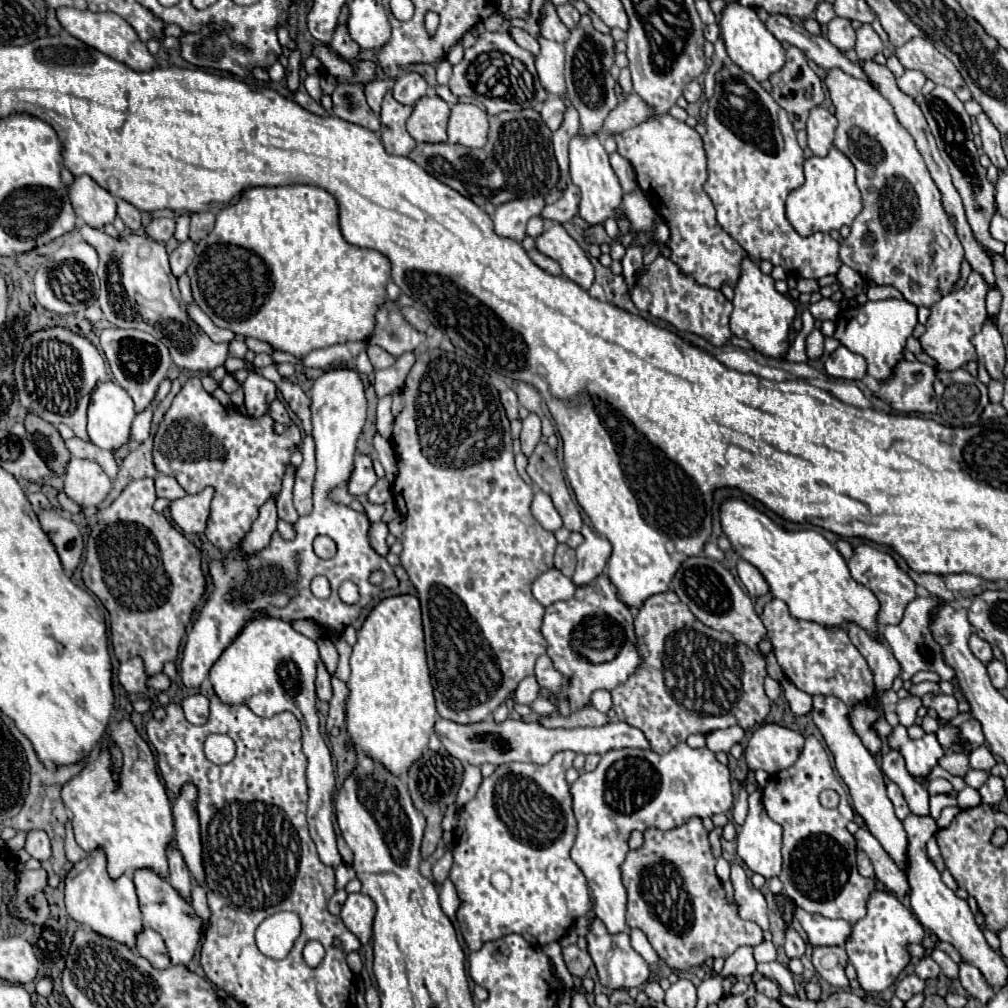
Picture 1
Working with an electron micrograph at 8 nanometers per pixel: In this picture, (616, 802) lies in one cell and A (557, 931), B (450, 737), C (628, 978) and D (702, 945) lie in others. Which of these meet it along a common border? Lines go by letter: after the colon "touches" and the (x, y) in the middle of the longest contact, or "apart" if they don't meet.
A: touches (571, 848)
B: touches (624, 747)
C: touches (607, 928)
D: touches (625, 889)

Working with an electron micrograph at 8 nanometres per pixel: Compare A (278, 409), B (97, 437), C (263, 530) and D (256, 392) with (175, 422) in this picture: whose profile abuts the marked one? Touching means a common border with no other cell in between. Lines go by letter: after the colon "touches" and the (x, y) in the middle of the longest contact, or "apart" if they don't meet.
A: touches (270, 416)
B: apart
C: touches (256, 517)
D: touches (256, 416)

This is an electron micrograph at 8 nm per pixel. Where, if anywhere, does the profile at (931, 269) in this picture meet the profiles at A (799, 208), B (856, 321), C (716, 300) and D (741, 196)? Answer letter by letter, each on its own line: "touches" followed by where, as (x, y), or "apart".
A: touches (855, 181)
B: touches (910, 302)
C: apart
D: touches (838, 252)

